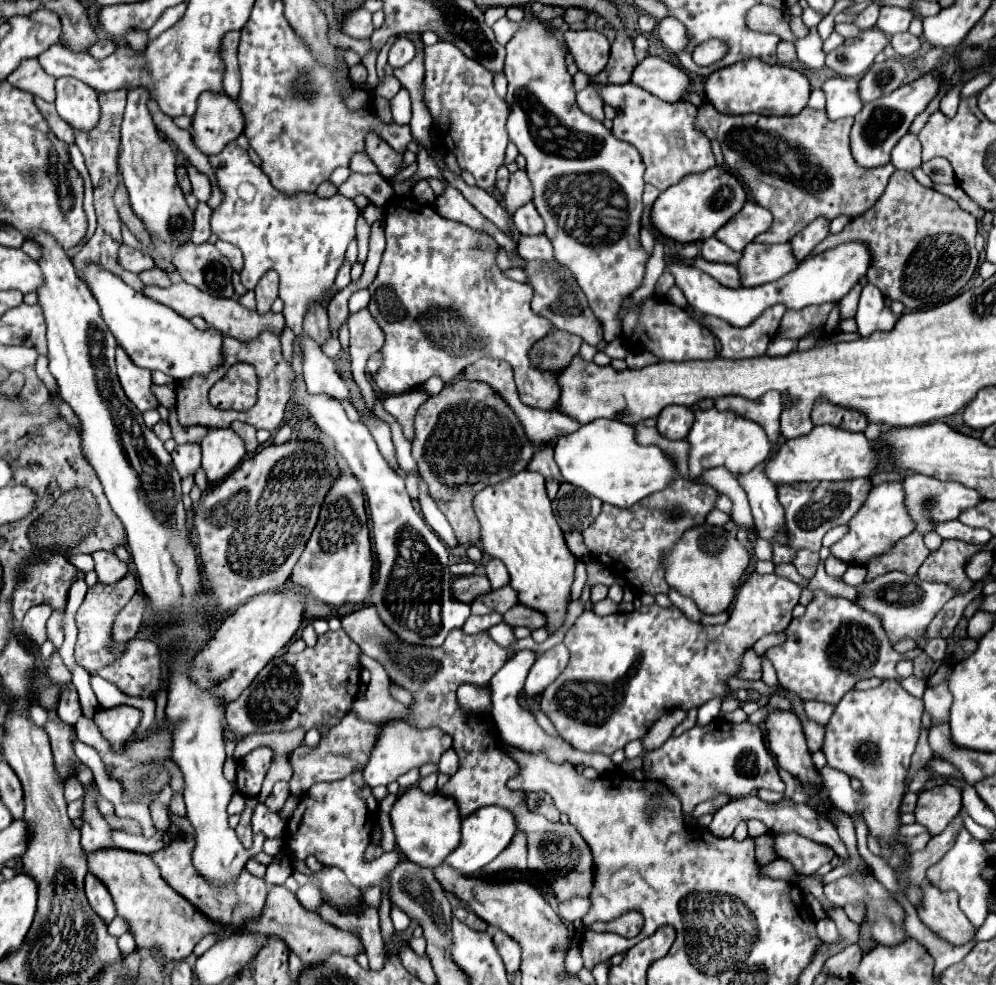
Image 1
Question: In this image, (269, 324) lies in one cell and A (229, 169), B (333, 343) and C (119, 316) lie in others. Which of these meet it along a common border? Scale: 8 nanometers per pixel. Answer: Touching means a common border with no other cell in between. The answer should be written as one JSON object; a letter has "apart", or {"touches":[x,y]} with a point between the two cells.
{"A":{"touches":[284,318]},"B":"apart","C":{"touches":[165,305]}}

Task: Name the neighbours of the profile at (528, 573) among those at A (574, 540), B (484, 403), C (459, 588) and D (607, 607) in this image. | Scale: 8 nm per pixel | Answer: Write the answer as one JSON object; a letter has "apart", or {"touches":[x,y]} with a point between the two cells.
{"A":{"touches":[569,547]},"B":{"touches":[483,489]},"C":"apart","D":"apart"}

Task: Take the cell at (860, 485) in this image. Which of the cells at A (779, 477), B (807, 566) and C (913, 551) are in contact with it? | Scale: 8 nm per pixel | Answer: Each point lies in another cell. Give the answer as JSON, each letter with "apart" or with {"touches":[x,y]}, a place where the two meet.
{"A":{"touches":[823,480]},"B":{"touches":[802,549]},"C":"apart"}

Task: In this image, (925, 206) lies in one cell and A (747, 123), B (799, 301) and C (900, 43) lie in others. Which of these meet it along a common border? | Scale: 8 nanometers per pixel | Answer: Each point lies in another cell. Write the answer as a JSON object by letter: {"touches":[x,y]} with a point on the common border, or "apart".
{"A":{"touches":[877,198]},"B":{"touches":[847,242]},"C":"apart"}

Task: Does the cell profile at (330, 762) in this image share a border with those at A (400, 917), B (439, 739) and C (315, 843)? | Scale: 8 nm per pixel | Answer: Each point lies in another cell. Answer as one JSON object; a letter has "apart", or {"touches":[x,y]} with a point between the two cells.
{"A":"apart","B":{"touches":[374,744]},"C":{"touches":[331,781]}}

